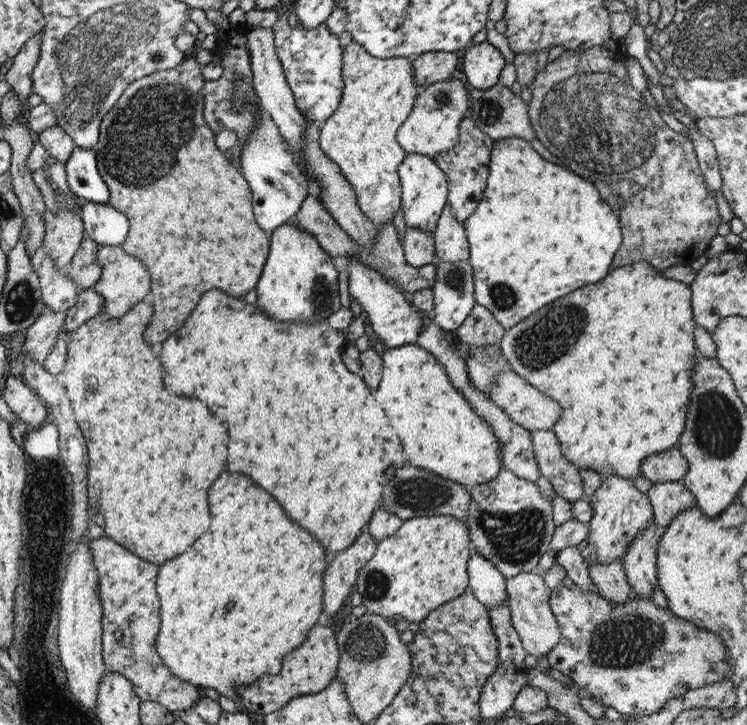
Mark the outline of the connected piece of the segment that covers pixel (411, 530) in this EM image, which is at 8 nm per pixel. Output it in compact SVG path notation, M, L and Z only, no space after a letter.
M449 515L417 516L402 521L399 528L377 543L373 556L359 569L355 586L367 612L383 618L401 616L407 622L421 622L431 610L463 594L468 587L467 561L471 554L467 527Z

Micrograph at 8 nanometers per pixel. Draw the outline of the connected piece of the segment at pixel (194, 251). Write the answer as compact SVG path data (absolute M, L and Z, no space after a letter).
M193 52L173 68L159 70L159 72L147 74L143 78L137 78L133 82L130 82L115 101L112 108L101 119L98 130L99 138L93 146L97 172L99 172L99 176L101 176L109 191L108 204L111 204L117 212L121 212L128 220L128 231L120 246L123 248L123 252L127 252L127 254L131 254L131 256L135 256L137 260L143 262L150 274L150 304L151 306L155 306L155 308L152 308L153 316L151 316L149 323L145 326L142 335L142 340L147 345L161 344L171 332L175 332L177 328L181 328L183 322L185 322L185 318L195 308L195 304L197 304L197 300L201 298L203 292L217 288L217 290L223 290L225 294L231 294L233 298L243 296L245 292L249 292L259 280L259 275L261 274L268 253L267 236L253 222L251 200L249 200L251 194L249 194L247 182L241 178L238 167L231 164L231 162L227 162L223 152L215 147L214 134L209 130L209 126L205 124L205 120L203 120L203 94L201 94L203 79L201 69L202 66L196 62Z

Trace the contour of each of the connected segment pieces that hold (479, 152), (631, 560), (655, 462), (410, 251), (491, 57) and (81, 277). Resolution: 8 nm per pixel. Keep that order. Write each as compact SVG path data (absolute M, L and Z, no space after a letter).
M469 115L459 121L457 132L457 142L451 148L435 154L432 160L439 166L439 170L447 178L448 191L446 204L451 208L451 214L455 216L455 220L464 224L467 216L475 210L486 185L490 150L494 145L494 141L486 134L483 134L478 126L475 126L473 119Z
M652 521L645 530L639 530L635 538L631 538L622 564L627 584L637 596L645 601L651 601L653 586L656 586L655 551L659 536L654 534L655 524Z
M673 446L664 452L648 455L639 465L639 472L652 483L681 481L687 462Z
M405 228L402 250L409 266L419 267L434 263L432 232L423 232L417 228Z
M486 40L465 48L461 60L461 70L466 76L469 90L491 88L503 66L505 60L501 52Z
M83 238L71 262L66 267L69 280L79 288L78 291L92 288L99 279L99 275L102 274L102 267L95 262L96 245L93 240Z

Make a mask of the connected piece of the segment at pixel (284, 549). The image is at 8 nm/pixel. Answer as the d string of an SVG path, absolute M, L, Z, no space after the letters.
M229 472L219 474L219 478L207 490L207 502L209 502L209 514L211 514L211 522L209 522L207 532L204 532L199 540L195 540L187 552L178 554L158 566L155 592L159 598L159 618L161 621L159 621L159 629L155 635L155 652L161 658L161 662L171 670L171 674L175 678L182 679L183 682L191 682L201 693L205 691L205 688L209 688L209 690L215 690L217 694L239 704L237 688L243 688L243 686L255 682L255 678L259 678L259 676L277 674L284 654L299 647L307 637L309 629L315 623L323 620L321 609L323 609L322 579L323 573L325 573L325 560L323 560L323 550L319 548L319 544L305 530L295 526L283 514L281 506L265 490L257 488L253 482L249 484L249 478L245 478L243 474L233 474L233 476Z

